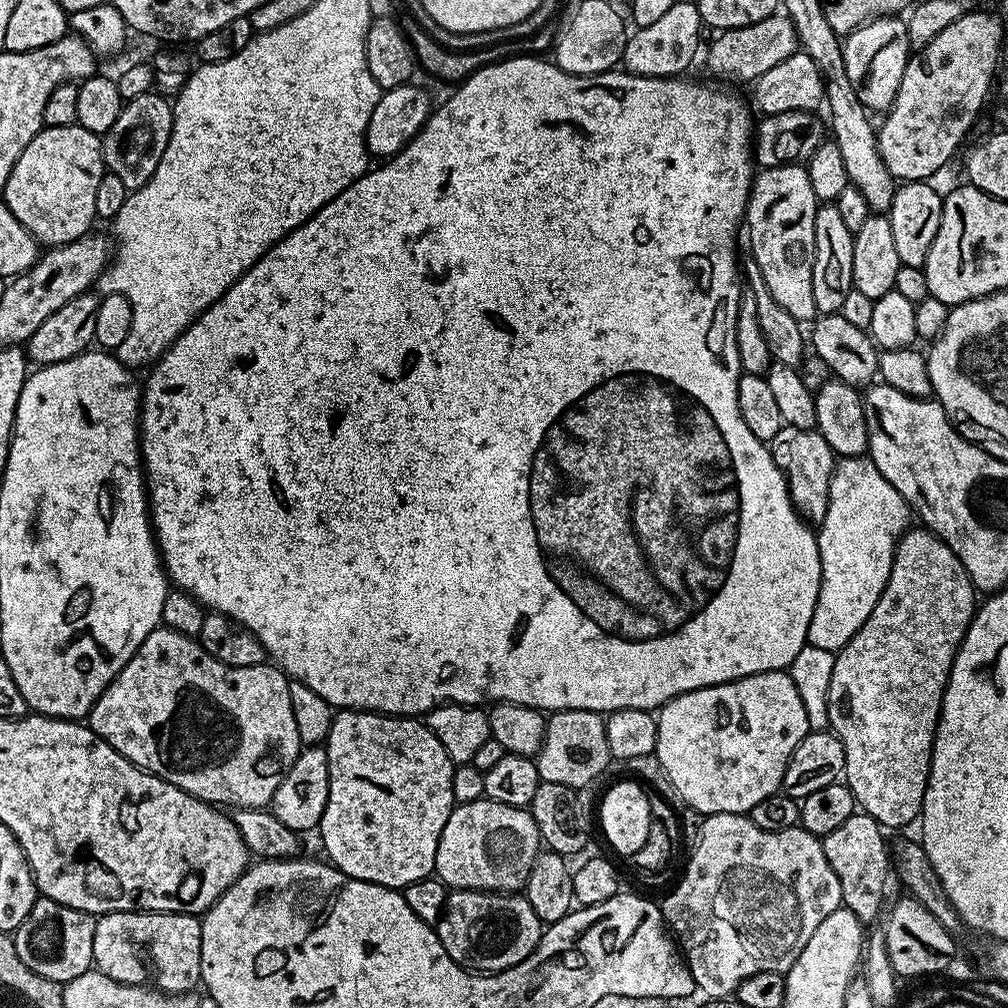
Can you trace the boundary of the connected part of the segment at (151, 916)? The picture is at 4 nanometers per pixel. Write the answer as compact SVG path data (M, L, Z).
M105 912L96 920L92 963L99 972L123 984L155 986L159 991L169 994L193 991L201 983L200 922L201 917L191 912Z

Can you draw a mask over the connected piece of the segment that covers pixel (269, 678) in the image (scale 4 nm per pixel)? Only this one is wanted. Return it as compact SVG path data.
M161 626L151 632L142 642L142 646L138 646L138 650L130 658L130 662L126 662L126 666L113 678L110 686L106 686L106 690L100 695L92 711L88 713L86 723L96 735L101 736L114 750L118 750L118 754L125 756L131 764L138 765L146 772L153 772L158 778L178 786L186 794L197 796L199 800L204 800L213 806L232 804L233 809L267 809L271 805L278 786L282 786L282 778L286 778L290 766L294 766L294 762L302 751L302 745L298 738L298 722L294 722L294 710L290 707L288 682L289 677L268 662L258 666L227 668L225 664L218 662L218 658L206 654L199 639L186 634L178 634L174 630Z

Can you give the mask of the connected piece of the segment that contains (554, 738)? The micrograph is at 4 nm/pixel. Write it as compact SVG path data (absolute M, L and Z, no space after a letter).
M562 710L551 713L544 725L544 741L534 759L543 782L558 782L583 790L613 763L610 746L606 746L605 717L590 710Z

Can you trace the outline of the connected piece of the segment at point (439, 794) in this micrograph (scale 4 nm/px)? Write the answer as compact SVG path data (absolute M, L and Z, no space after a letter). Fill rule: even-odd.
M340 710L332 717L326 751L328 797L318 835L324 843L323 855L332 867L356 880L397 890L404 889L410 882L429 879L436 870L442 826L446 826L454 807L454 765L427 723L406 716L386 716L383 712Z

